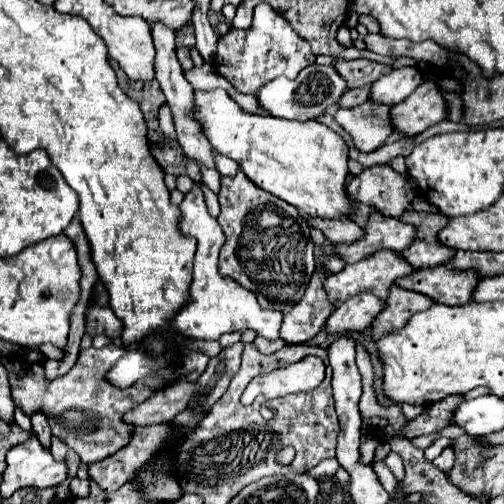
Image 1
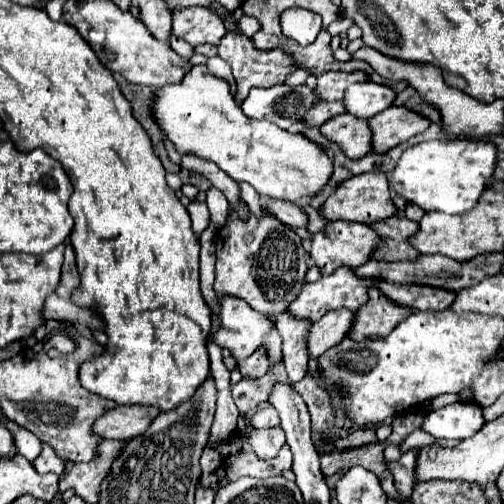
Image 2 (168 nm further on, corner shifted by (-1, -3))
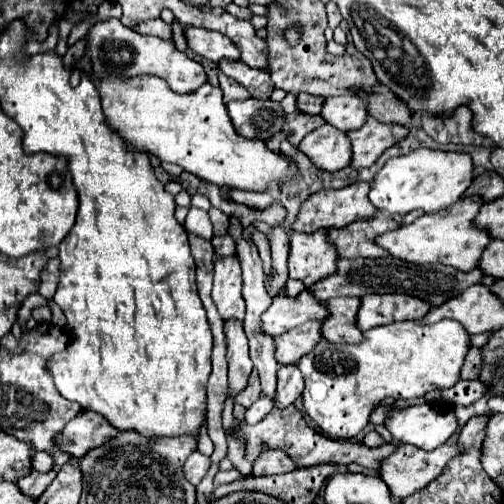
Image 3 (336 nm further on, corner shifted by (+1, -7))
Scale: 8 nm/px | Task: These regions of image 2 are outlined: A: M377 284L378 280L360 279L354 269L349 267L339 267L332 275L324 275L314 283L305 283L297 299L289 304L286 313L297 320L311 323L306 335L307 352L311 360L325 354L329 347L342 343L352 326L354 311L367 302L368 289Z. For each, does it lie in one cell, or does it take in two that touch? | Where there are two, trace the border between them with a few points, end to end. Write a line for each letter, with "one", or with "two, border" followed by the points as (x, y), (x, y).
A: two, border (353, 311), (343, 307), (328, 310), (311, 324)

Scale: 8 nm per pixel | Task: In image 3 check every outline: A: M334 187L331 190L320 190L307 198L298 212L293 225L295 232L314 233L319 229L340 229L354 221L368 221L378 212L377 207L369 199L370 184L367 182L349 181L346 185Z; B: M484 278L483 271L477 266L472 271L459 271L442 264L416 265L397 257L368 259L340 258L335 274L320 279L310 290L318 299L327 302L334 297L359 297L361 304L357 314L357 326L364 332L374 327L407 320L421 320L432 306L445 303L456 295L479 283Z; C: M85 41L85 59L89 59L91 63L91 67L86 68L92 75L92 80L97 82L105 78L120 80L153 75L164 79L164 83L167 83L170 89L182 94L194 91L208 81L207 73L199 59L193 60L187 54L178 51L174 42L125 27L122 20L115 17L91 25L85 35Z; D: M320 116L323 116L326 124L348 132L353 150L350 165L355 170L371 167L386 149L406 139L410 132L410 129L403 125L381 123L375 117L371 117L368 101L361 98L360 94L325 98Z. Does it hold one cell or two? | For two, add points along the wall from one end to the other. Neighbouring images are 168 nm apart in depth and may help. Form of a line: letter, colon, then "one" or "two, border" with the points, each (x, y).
A: one
B: two, border (361, 298), (365, 294), (372, 292), (400, 292), (422, 298), (432, 305)
C: one
D: two, border (369, 115), (359, 128), (347, 131)

